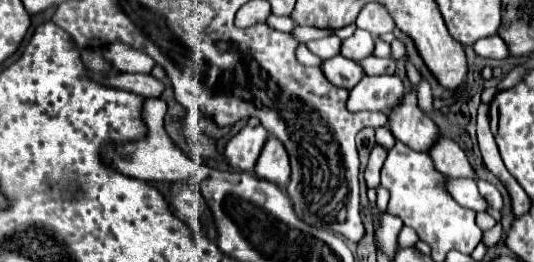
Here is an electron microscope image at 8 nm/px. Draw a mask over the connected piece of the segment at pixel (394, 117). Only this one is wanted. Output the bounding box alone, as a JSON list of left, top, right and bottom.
[389,63,439,151]

